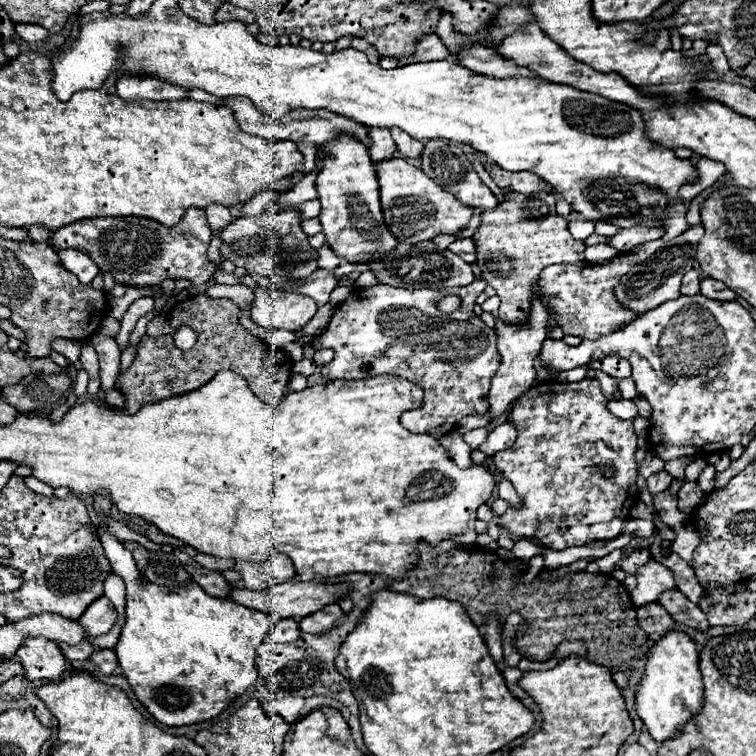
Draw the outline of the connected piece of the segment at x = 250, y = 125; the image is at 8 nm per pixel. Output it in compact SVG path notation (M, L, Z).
M239 96L239 98L227 98L225 104L235 112L235 118L239 120L239 126L245 130L245 132L251 132L255 136L263 136L267 140L293 140L293 142L313 142L317 146L321 146L323 142L329 142L333 140L335 136L339 134L349 134L353 136L355 140L359 140L361 144L365 146L371 146L371 138L369 138L369 128L347 118L347 116L341 116L341 114L335 114L335 112L329 112L329 110L307 110L307 108L297 108L297 110L291 110L287 114L283 114L279 120L273 120L271 116L263 114L263 110L259 110L251 100Z

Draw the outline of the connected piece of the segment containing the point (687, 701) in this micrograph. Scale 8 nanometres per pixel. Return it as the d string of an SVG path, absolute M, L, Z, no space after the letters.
M671 630L667 632L647 656L645 674L637 690L637 714L645 722L649 734L659 744L679 734L679 728L687 724L703 708L703 682L699 670L699 650L695 642L685 634Z

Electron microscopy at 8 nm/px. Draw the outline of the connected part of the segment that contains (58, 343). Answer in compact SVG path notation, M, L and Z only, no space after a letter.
M59 339L55 340L51 347L54 351L63 354L68 359L70 364L75 363L80 357L81 344L78 341Z

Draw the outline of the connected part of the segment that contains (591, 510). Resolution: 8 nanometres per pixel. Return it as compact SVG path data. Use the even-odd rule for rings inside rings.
M585 378L575 384L539 382L513 402L507 422L517 428L517 440L513 448L497 452L493 462L497 470L501 470L501 474L515 486L521 506L509 506L501 516L497 516L503 530L515 536L535 538L553 550L585 546L591 540L613 540L623 532L625 522L629 520L629 508L635 502L635 496L631 494L637 492L637 464L633 456L637 450L637 436L633 430L633 420L613 416L605 404L607 398L601 394L599 382L593 378ZM603 466L617 468L613 480L599 472Z

